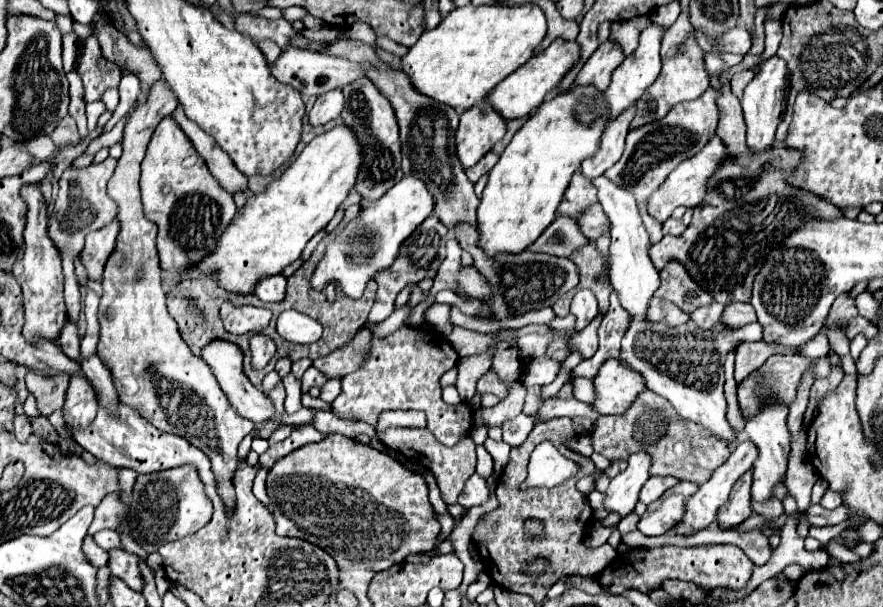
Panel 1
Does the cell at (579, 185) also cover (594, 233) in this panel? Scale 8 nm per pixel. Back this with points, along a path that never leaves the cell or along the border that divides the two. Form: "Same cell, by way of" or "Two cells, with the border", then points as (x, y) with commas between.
Two cells, with the border (575, 218), (582, 211), (584, 211), (585, 208), (588, 208), (590, 207), (590, 205), (599, 202)

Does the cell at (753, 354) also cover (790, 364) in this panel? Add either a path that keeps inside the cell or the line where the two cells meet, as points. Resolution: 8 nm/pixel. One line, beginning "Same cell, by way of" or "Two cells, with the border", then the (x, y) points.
Two cells, with the border (738, 386), (742, 384), (744, 379), (747, 379), (754, 371), (757, 371), (764, 365), (773, 354), (779, 352)

